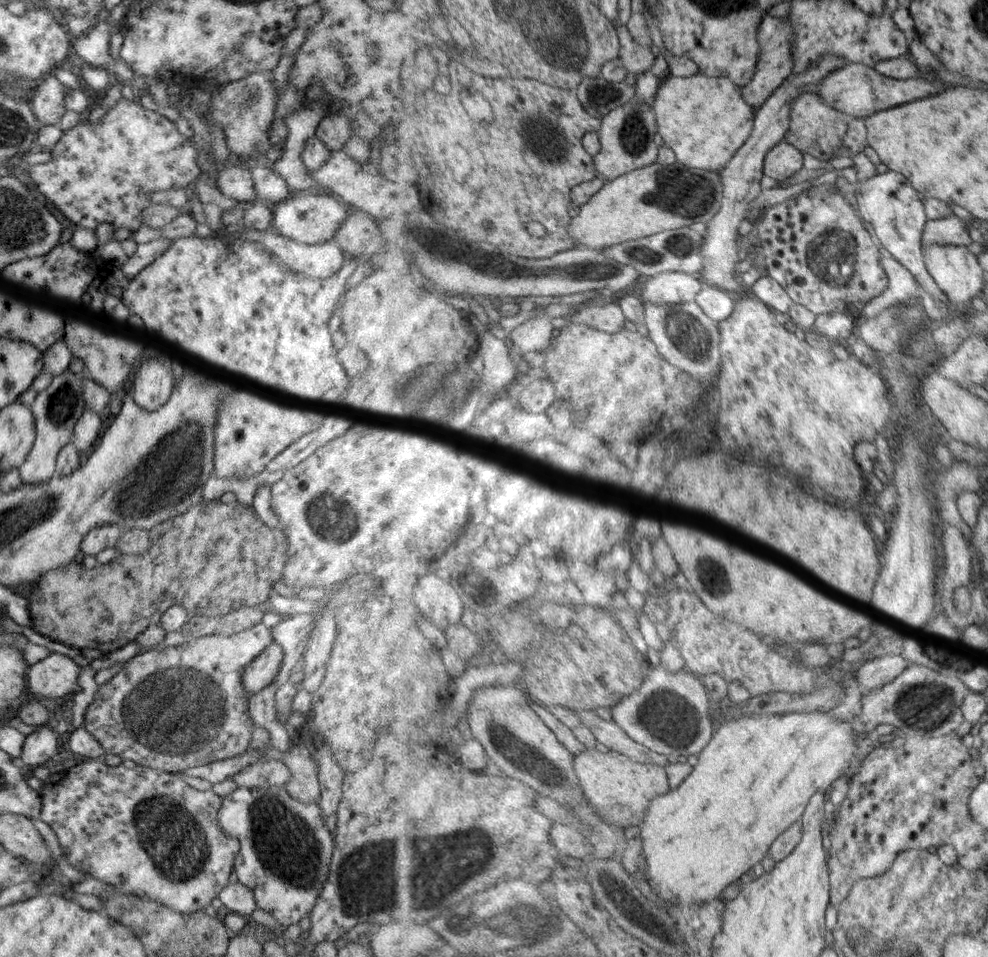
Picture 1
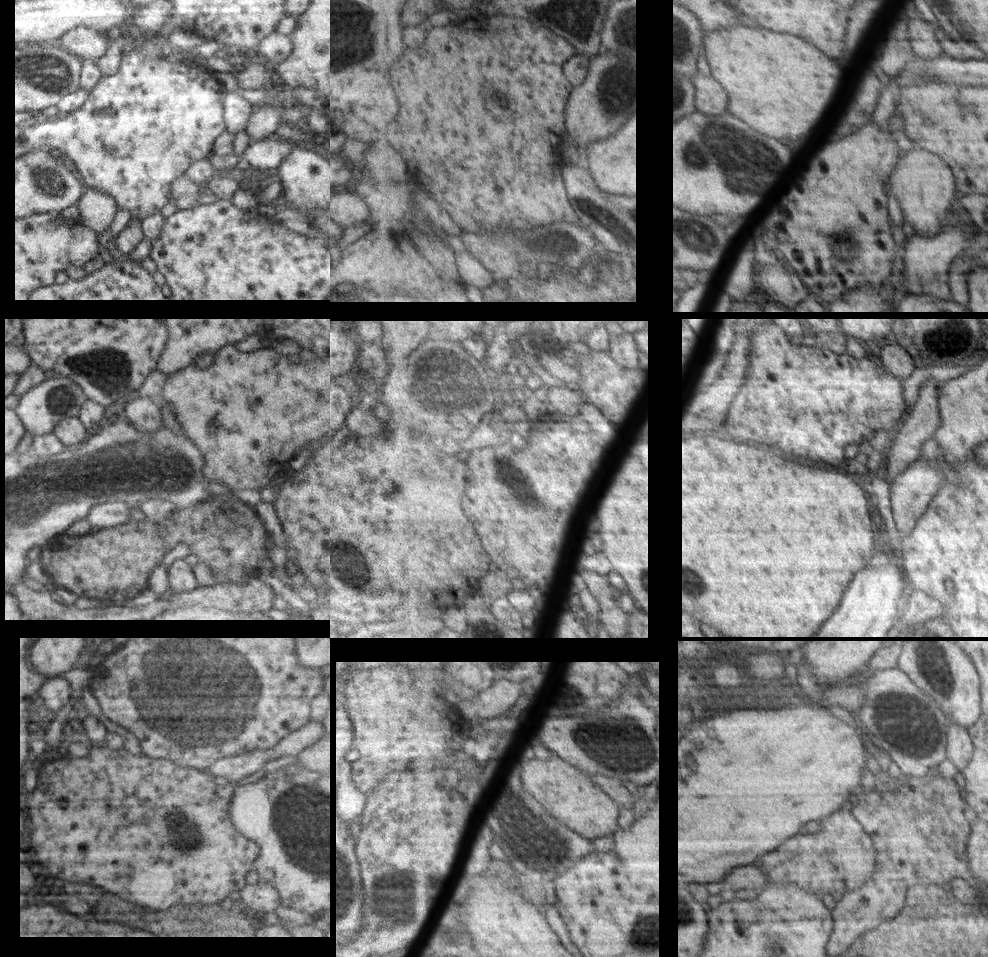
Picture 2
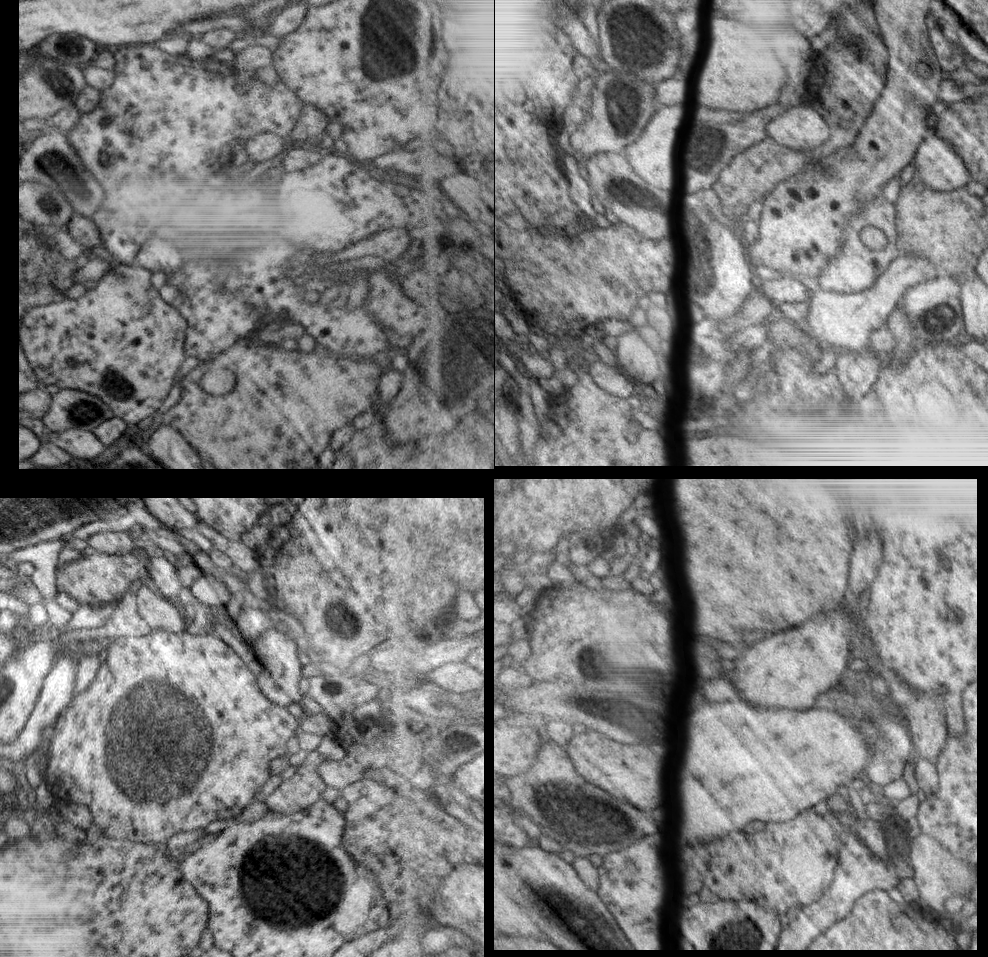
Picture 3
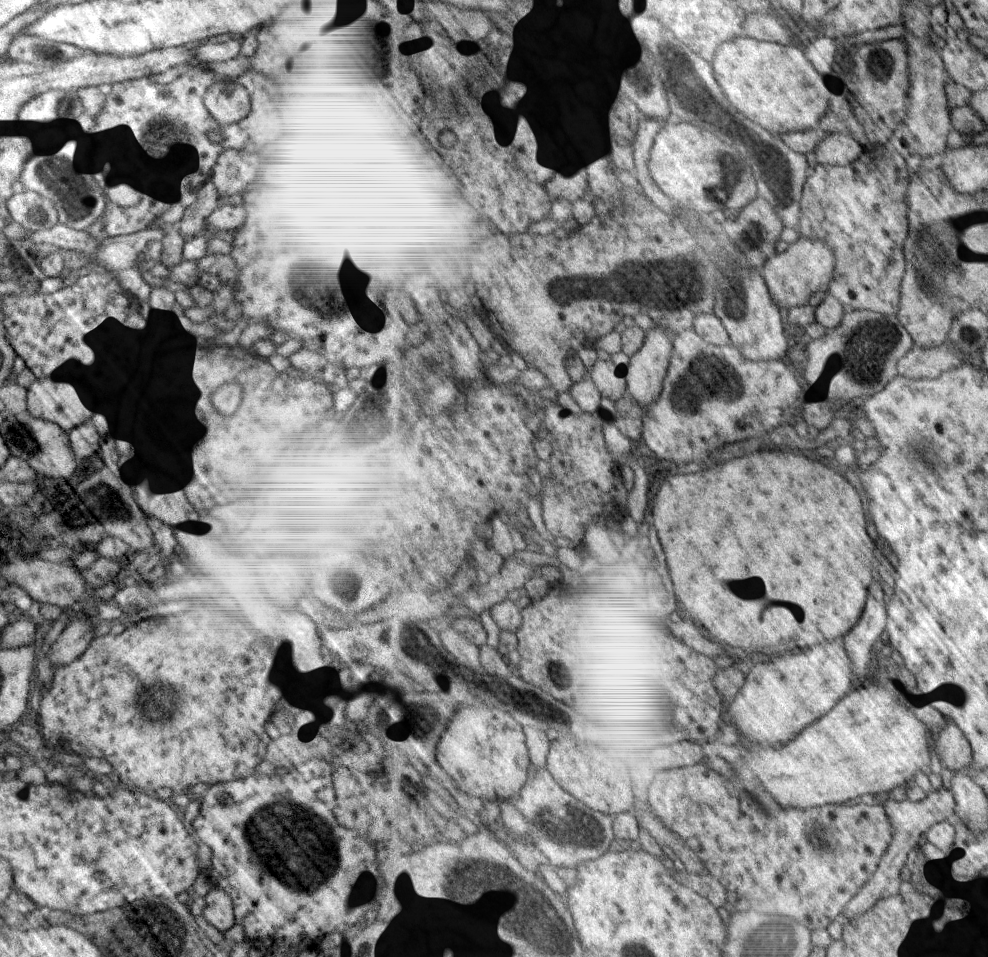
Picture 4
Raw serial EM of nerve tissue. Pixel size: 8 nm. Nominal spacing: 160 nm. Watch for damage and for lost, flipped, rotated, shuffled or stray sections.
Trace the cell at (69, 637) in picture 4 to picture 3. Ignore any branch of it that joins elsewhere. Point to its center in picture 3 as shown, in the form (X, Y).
(57, 691)

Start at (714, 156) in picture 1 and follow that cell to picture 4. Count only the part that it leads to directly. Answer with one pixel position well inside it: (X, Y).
(775, 85)

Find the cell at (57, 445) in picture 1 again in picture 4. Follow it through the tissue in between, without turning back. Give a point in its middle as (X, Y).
(69, 403)

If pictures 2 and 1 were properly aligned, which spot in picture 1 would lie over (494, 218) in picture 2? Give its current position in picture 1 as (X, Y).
(505, 256)

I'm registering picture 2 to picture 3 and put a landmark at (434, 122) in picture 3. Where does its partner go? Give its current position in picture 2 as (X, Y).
(393, 123)

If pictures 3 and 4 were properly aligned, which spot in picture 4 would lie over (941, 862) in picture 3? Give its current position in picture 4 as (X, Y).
(972, 855)

